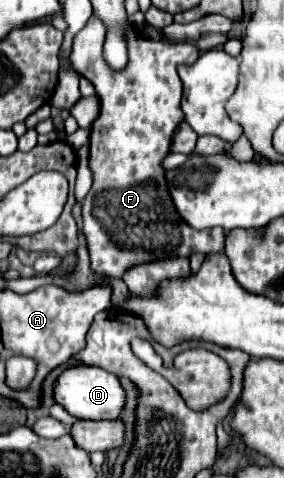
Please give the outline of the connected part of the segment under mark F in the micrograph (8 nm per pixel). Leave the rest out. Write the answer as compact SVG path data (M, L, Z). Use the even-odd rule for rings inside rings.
M92 16L88 24L74 36L72 40L72 66L74 70L92 82L96 96L100 100L100 116L94 120L90 130L90 156L88 166L92 172L92 188L82 204L84 218L84 238L90 250L92 270L122 278L128 266L142 264L142 260L154 258L170 258L170 256L190 256L190 252L222 252L224 250L224 230L210 228L206 232L194 232L194 228L186 228L182 220L178 220L178 212L174 212L174 204L170 204L170 194L166 192L164 168L160 162L170 152L170 140L178 122L184 120L180 110L182 98L182 80L178 76L180 64L192 64L198 60L198 50L192 44L164 44L150 42L136 28L130 28L130 36L126 42L130 44L130 64L122 72L114 72L106 68L102 60L102 44L104 44L106 28L104 24Z

